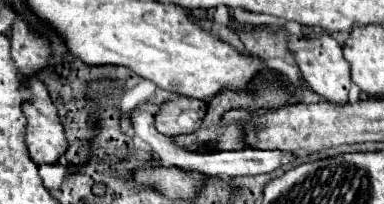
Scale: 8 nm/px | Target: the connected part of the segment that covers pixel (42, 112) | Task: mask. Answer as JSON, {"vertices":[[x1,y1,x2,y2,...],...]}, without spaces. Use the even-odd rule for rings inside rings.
{"vertices":[[36,76,28,78,28,92,30,92,30,100,22,104,26,116,26,140,24,140,26,148,36,164,54,164,66,152,66,138,64,138,62,124,58,120,56,108,48,96,46,86]]}

